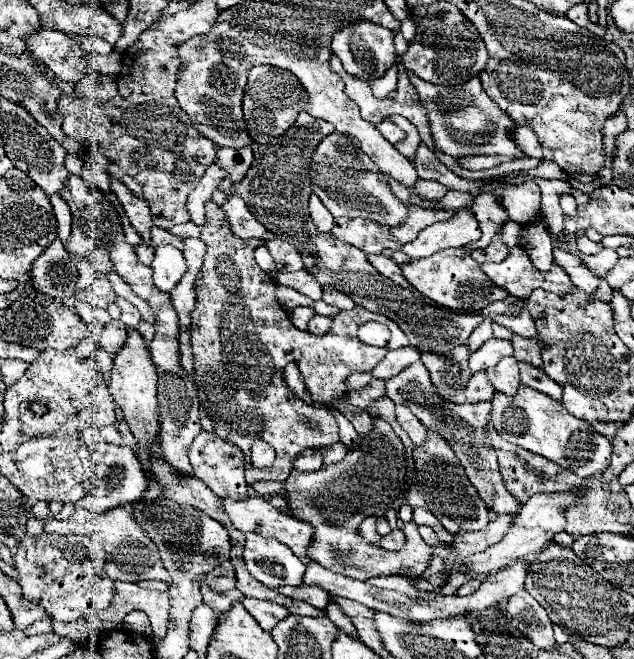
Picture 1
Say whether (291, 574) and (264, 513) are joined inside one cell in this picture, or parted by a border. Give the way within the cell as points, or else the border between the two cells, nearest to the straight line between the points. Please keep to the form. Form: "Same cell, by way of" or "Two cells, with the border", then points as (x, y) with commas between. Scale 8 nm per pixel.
Two cells, with the border (245, 533), (253, 532), (261, 534), (264, 538), (277, 540), (288, 546), (305, 563)

